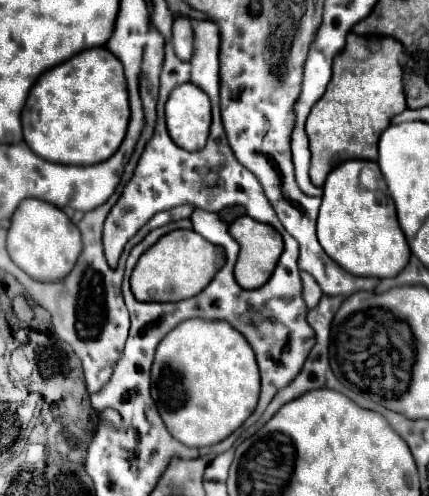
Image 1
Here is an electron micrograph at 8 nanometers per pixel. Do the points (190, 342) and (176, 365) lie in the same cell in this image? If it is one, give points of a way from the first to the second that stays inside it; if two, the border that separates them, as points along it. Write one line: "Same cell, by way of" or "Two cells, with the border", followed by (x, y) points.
Same cell, by way of (183, 350)

